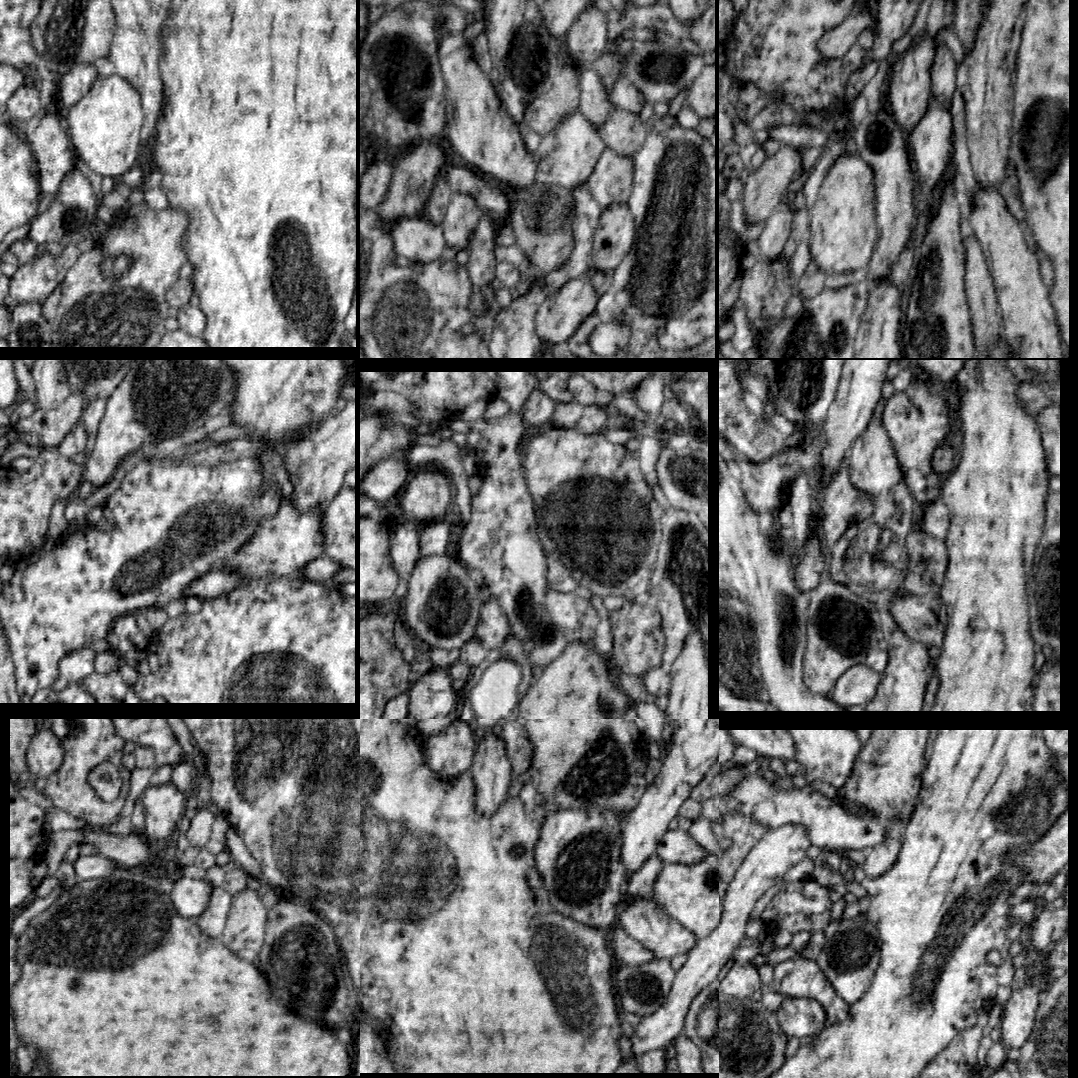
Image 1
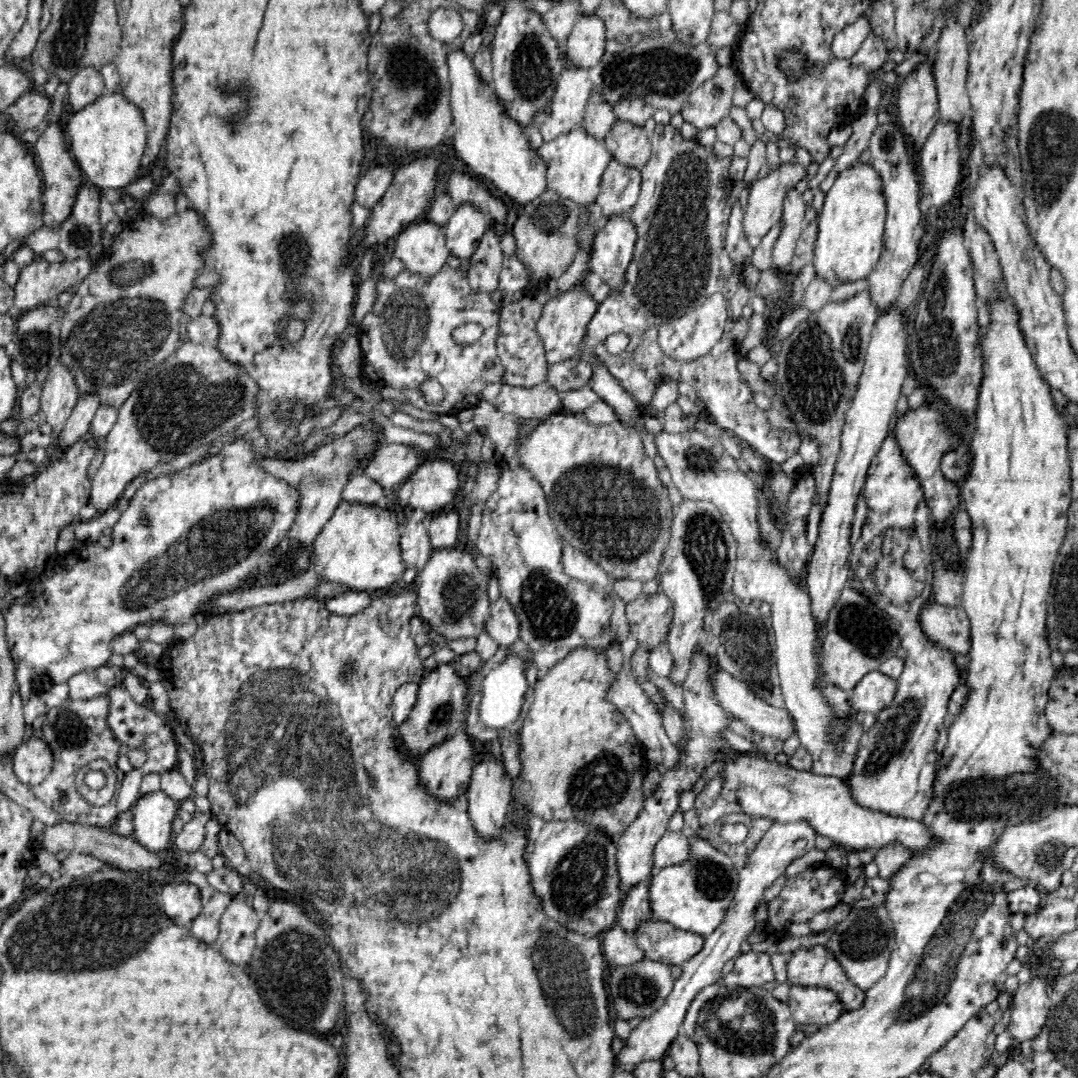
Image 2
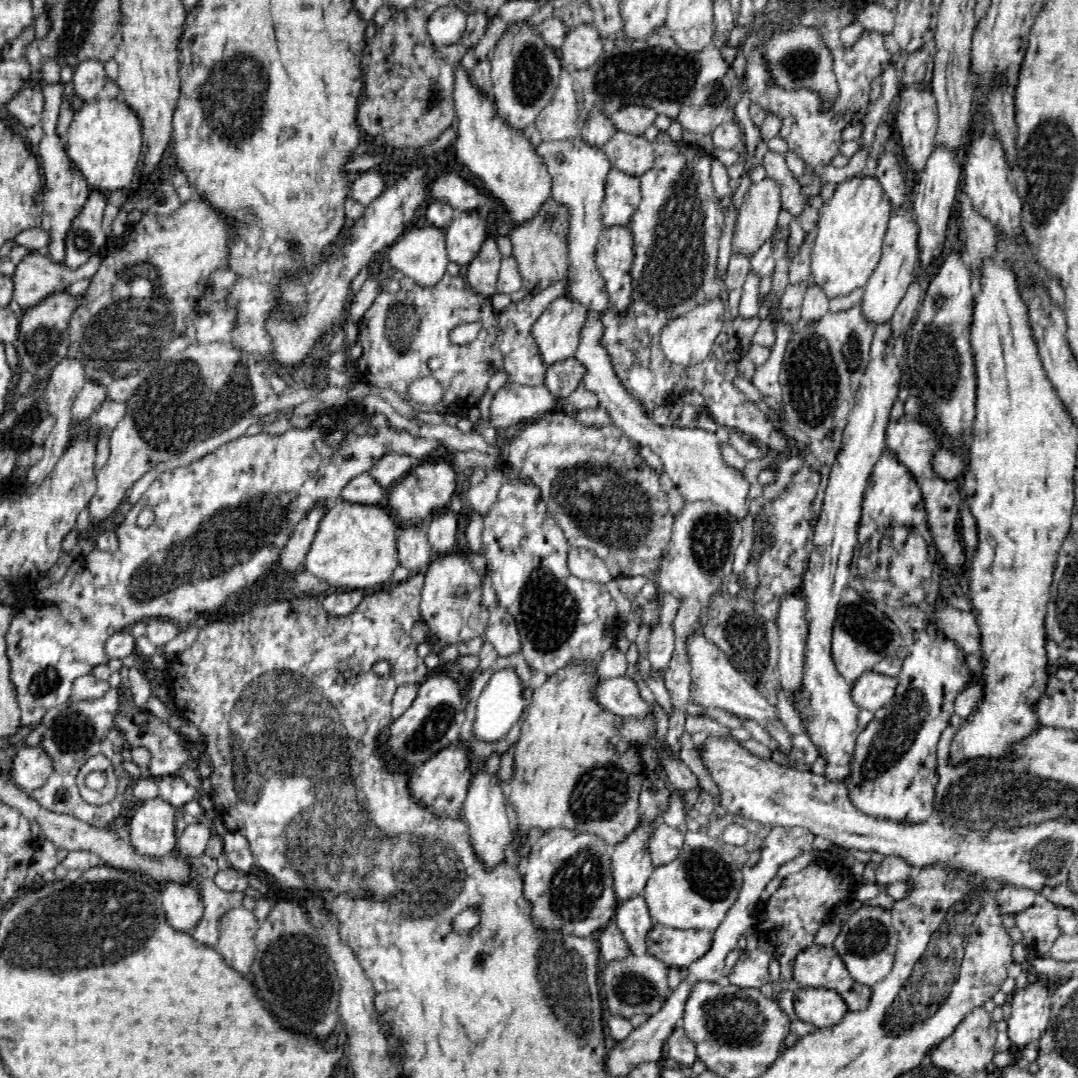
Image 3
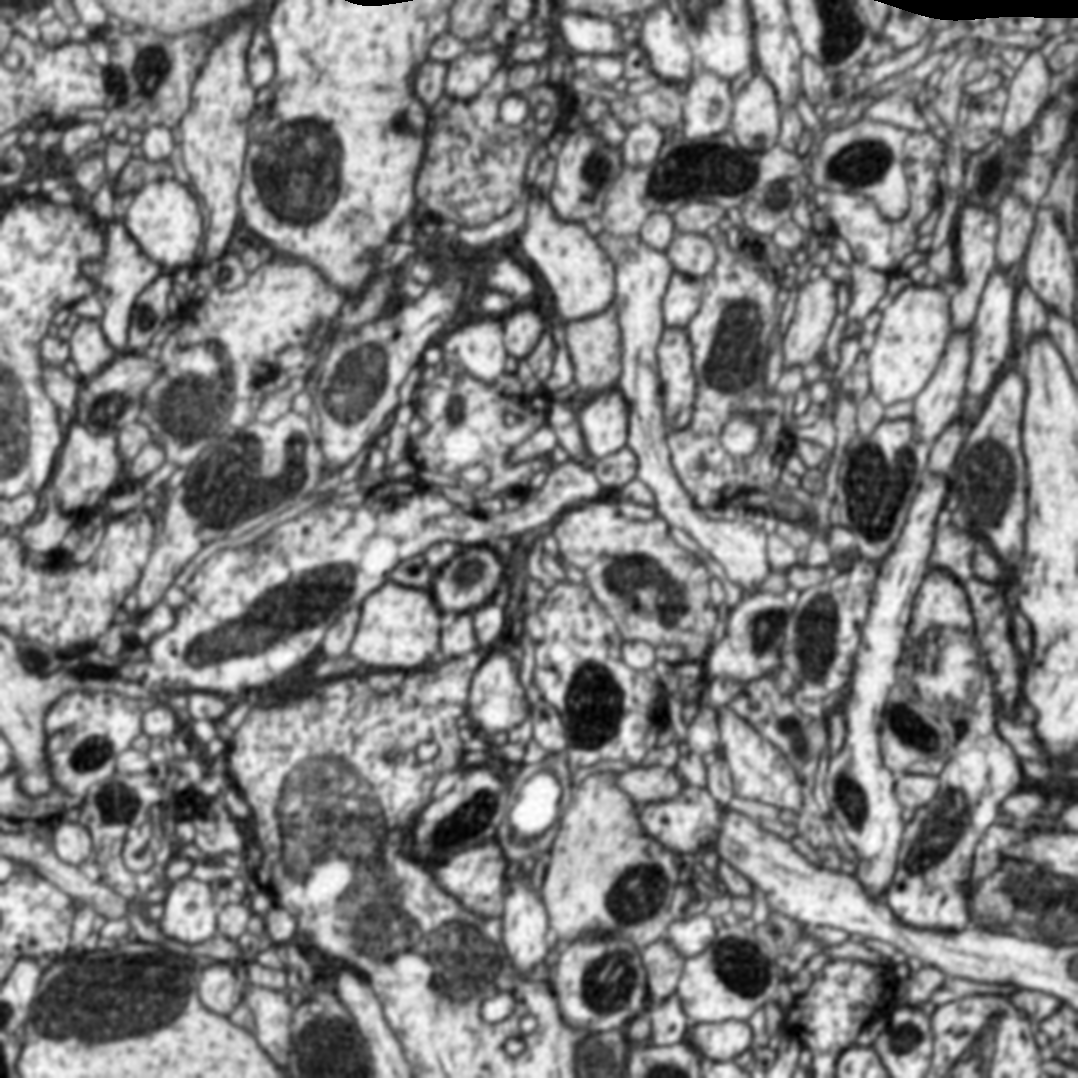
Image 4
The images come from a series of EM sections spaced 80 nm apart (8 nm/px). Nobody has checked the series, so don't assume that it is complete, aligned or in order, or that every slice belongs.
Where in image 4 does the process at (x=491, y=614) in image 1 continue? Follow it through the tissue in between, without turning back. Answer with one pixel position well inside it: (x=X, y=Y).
(x=549, y=730)

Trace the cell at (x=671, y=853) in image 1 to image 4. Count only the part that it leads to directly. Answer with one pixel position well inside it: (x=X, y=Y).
(x=690, y=938)

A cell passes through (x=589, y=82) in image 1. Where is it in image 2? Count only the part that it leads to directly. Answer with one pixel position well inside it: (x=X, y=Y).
(x=599, y=117)

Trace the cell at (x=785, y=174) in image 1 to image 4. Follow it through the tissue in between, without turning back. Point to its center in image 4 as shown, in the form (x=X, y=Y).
(x=817, y=309)

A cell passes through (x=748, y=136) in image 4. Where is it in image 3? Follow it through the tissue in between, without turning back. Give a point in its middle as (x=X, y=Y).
(x=690, y=20)

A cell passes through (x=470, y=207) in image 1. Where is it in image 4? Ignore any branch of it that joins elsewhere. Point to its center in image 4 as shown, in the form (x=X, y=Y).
(x=524, y=329)

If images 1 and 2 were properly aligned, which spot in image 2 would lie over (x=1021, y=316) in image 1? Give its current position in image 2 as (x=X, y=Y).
(x=1031, y=318)

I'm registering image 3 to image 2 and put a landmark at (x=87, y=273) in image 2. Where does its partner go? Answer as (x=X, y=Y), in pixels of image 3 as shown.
(x=87, y=273)

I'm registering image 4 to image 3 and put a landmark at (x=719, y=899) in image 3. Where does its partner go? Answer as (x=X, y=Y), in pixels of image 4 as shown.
(x=754, y=994)

